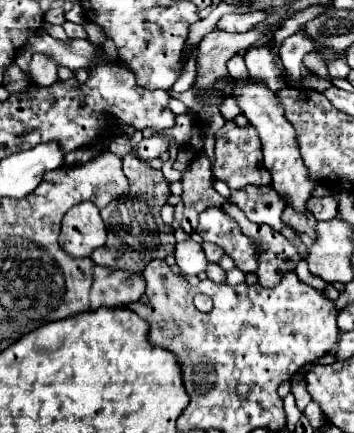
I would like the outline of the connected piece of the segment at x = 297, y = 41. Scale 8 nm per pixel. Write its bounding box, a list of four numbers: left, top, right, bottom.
[280,30,318,88]

